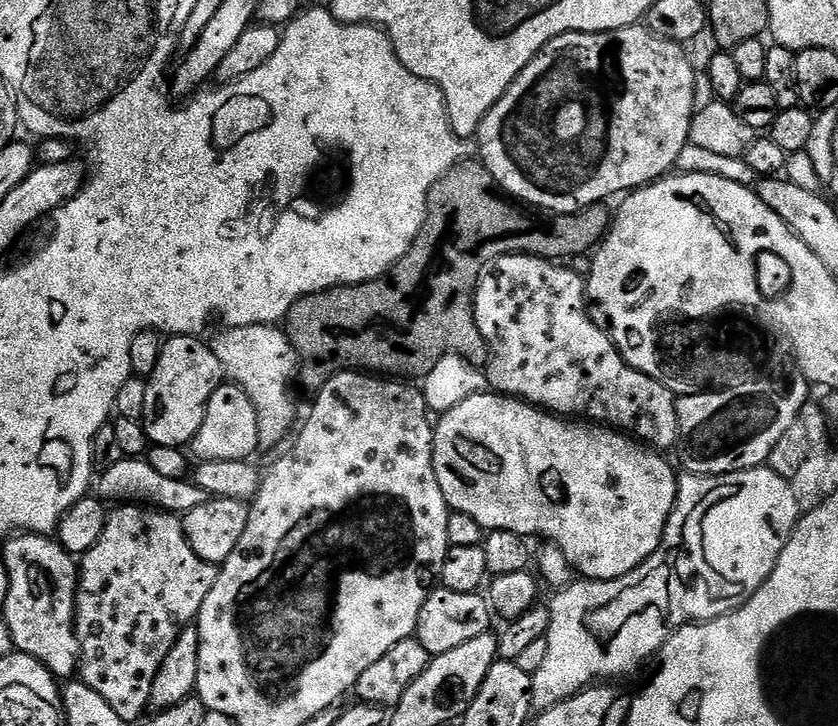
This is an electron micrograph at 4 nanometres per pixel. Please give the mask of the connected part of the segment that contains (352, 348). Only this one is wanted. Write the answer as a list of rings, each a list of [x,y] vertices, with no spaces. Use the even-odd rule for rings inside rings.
[[[461,162],[452,167],[452,169],[446,173],[442,178],[438,178],[438,182],[434,182],[434,186],[430,190],[428,195],[428,217],[424,220],[424,225],[422,230],[417,234],[416,240],[410,246],[410,250],[405,254],[395,266],[392,267],[392,271],[387,272],[385,276],[378,277],[377,280],[367,280],[361,284],[341,284],[338,288],[327,288],[324,292],[315,292],[309,296],[303,296],[301,300],[296,300],[294,306],[290,306],[288,315],[284,317],[282,321],[282,328],[284,332],[287,333],[289,342],[292,343],[293,349],[296,355],[299,357],[299,363],[302,367],[299,369],[298,376],[299,379],[302,378],[308,384],[313,384],[313,386],[319,386],[328,379],[329,376],[335,376],[338,372],[362,372],[365,374],[379,374],[384,378],[412,378],[408,376],[417,376],[417,378],[423,378],[430,374],[430,370],[434,370],[434,366],[438,366],[438,362],[444,356],[461,356],[468,364],[473,364],[475,368],[483,369],[488,362],[488,343],[482,338],[482,334],[478,330],[478,322],[476,321],[476,315],[474,314],[474,302],[476,301],[476,287],[480,285],[480,275],[482,270],[487,266],[492,260],[497,260],[499,256],[511,256],[513,254],[523,254],[525,256],[540,256],[543,260],[551,260],[553,262],[568,262],[571,256],[584,256],[587,257],[589,253],[593,251],[599,245],[602,237],[608,233],[610,227],[610,212],[607,207],[604,206],[593,206],[591,208],[585,208],[583,212],[569,212],[567,214],[549,214],[535,206],[521,206],[515,199],[509,198],[505,193],[499,188],[499,186],[494,182],[494,178],[490,174],[490,170],[486,170],[486,166],[479,162],[473,162],[473,164],[467,164],[467,162]]]

